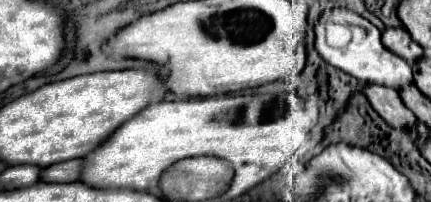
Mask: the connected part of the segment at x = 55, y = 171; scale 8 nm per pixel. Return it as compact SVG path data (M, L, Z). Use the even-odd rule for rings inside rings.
M66 160L62 164L52 164L44 168L42 182L74 182L78 180L78 170L82 170L82 160Z

